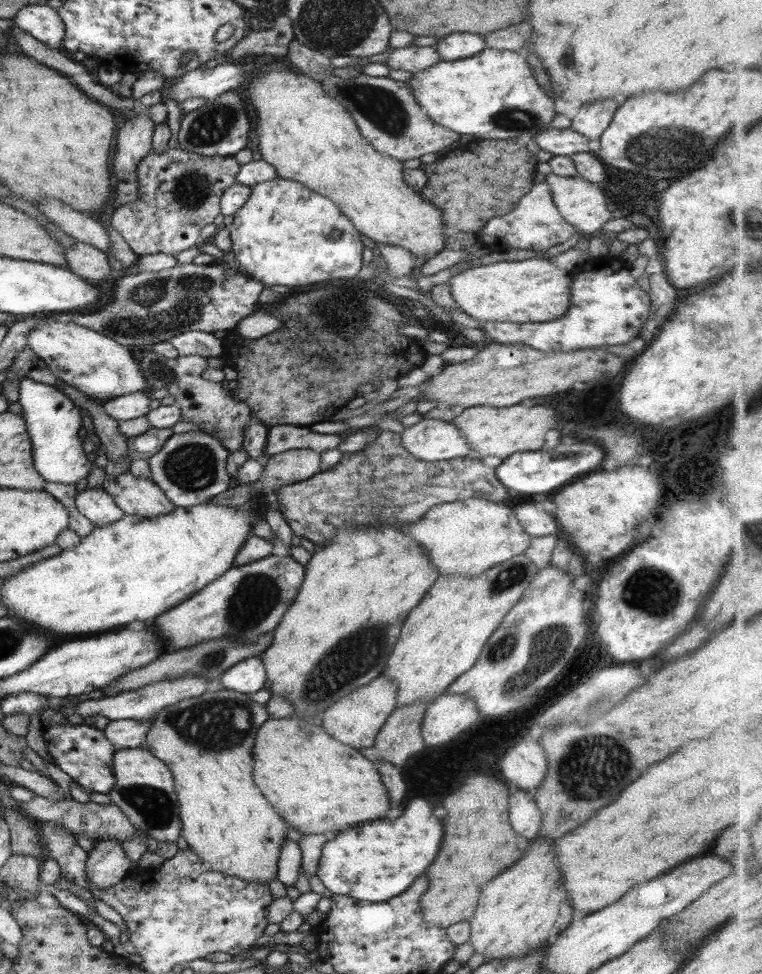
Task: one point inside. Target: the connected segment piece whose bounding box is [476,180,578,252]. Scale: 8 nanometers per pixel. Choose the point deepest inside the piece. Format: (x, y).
(535, 223)

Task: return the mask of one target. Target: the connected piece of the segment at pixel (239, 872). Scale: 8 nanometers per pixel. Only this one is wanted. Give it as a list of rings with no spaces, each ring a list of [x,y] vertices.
[[[222,689],[215,692],[206,691],[204,694],[185,698],[178,702],[172,703],[167,707],[162,707],[162,710],[158,711],[152,720],[152,725],[146,733],[146,739],[142,748],[152,752],[156,758],[159,758],[170,768],[174,776],[175,792],[179,802],[179,817],[180,823],[182,823],[181,835],[186,839],[188,846],[212,871],[224,873],[230,876],[236,876],[244,881],[269,883],[278,872],[278,860],[280,858],[280,852],[282,844],[288,839],[286,830],[286,822],[276,814],[276,810],[272,808],[272,804],[260,794],[260,790],[256,788],[254,780],[252,780],[252,742],[254,742],[254,736],[256,736],[256,730],[268,720],[269,714],[265,705],[259,704],[254,701],[252,694],[244,694],[238,691]]]

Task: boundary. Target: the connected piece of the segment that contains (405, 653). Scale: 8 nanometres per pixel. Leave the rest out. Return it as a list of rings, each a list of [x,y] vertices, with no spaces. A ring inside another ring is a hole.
[[[516,554],[474,577],[442,577],[408,614],[402,634],[386,660],[384,676],[398,686],[396,707],[420,700],[432,702],[480,658],[484,646],[508,611],[523,597],[539,567],[524,554]]]

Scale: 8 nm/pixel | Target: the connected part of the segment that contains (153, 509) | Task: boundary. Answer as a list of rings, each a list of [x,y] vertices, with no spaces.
[[[130,471],[115,478],[106,474],[101,488],[112,496],[125,514],[142,519],[168,514],[177,507],[151,478],[136,477]]]

